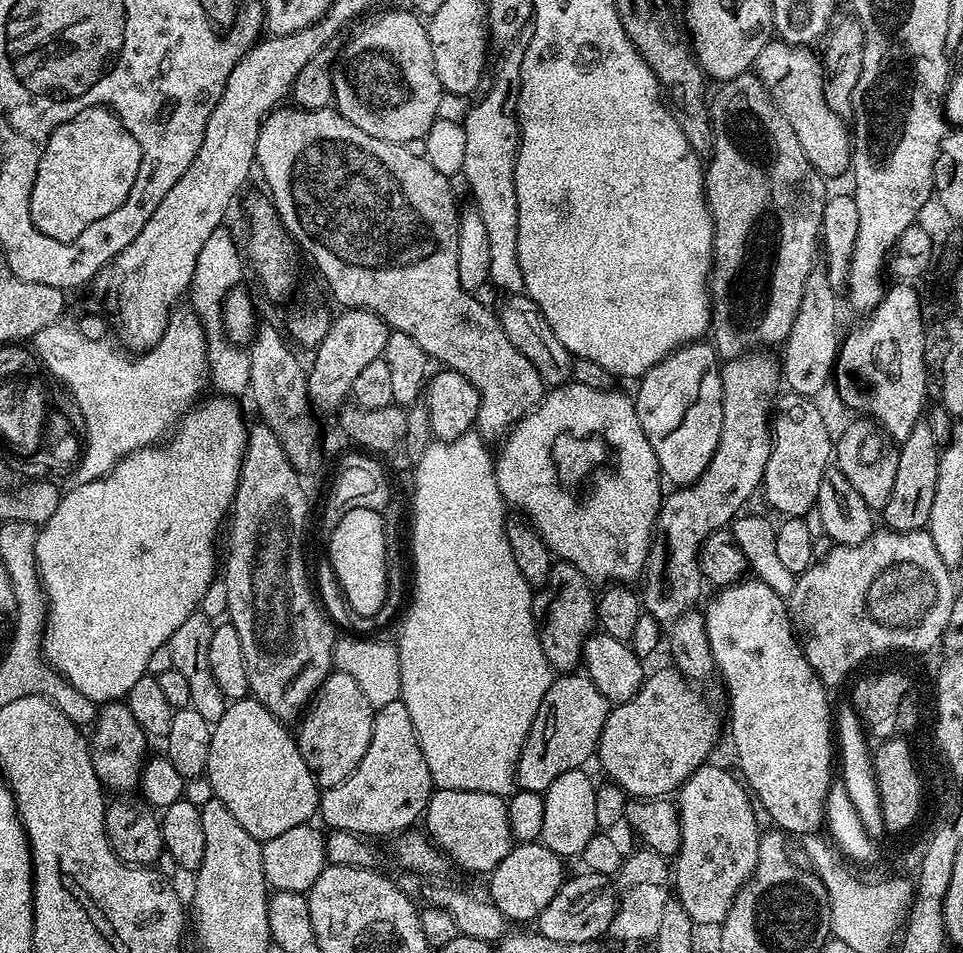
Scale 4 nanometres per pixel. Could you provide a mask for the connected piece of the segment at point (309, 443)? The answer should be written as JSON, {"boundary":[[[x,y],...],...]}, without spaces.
{"boundary":[[[264,323],[253,332],[246,348],[250,362],[248,387],[251,395],[256,395],[259,419],[274,430],[278,442],[282,444],[282,450],[286,452],[286,458],[295,466],[296,471],[307,474],[320,460],[320,436],[312,425],[314,409],[308,398],[305,365],[300,365],[299,358],[288,349],[289,341],[285,333],[281,329],[280,332],[274,325]]]}

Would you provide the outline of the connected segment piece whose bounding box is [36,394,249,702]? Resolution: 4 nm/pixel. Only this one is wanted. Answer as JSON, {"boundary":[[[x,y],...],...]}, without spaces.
{"boundary":[[[219,394],[213,397],[213,400],[201,399],[195,407],[184,413],[178,427],[167,441],[168,448],[160,448],[164,446],[140,448],[129,456],[122,457],[100,479],[76,484],[69,492],[65,491],[58,502],[58,510],[50,514],[48,521],[36,533],[36,568],[40,571],[40,583],[44,586],[46,597],[44,659],[70,682],[70,686],[74,686],[74,690],[78,690],[86,698],[97,702],[123,701],[128,695],[130,686],[138,682],[140,675],[148,672],[150,654],[154,654],[158,646],[167,644],[174,630],[178,630],[178,626],[182,626],[182,622],[186,622],[186,618],[190,618],[193,612],[201,607],[203,595],[217,575],[216,531],[219,530],[223,520],[225,523],[226,513],[231,509],[232,500],[236,497],[240,468],[244,464],[249,425],[244,424],[244,416],[240,413],[240,408],[236,405],[239,403],[235,399]]]}

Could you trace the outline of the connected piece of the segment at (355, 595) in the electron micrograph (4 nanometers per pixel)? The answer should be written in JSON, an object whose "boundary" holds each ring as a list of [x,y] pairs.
{"boundary":[[[359,508],[342,514],[342,518],[330,530],[328,552],[332,555],[332,568],[336,571],[336,580],[348,599],[348,604],[360,616],[376,616],[384,608],[384,599],[388,596],[388,540],[384,537],[384,520],[374,508]]]}

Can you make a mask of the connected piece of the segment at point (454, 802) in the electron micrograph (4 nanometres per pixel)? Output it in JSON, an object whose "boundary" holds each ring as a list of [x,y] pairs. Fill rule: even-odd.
{"boundary":[[[441,788],[433,791],[428,799],[428,820],[427,835],[433,844],[444,853],[449,861],[452,860],[460,868],[468,872],[484,872],[490,874],[506,858],[506,854],[514,847],[512,831],[510,830],[510,818],[508,817],[508,801],[505,797],[494,794],[482,794],[478,790],[450,790]]]}

